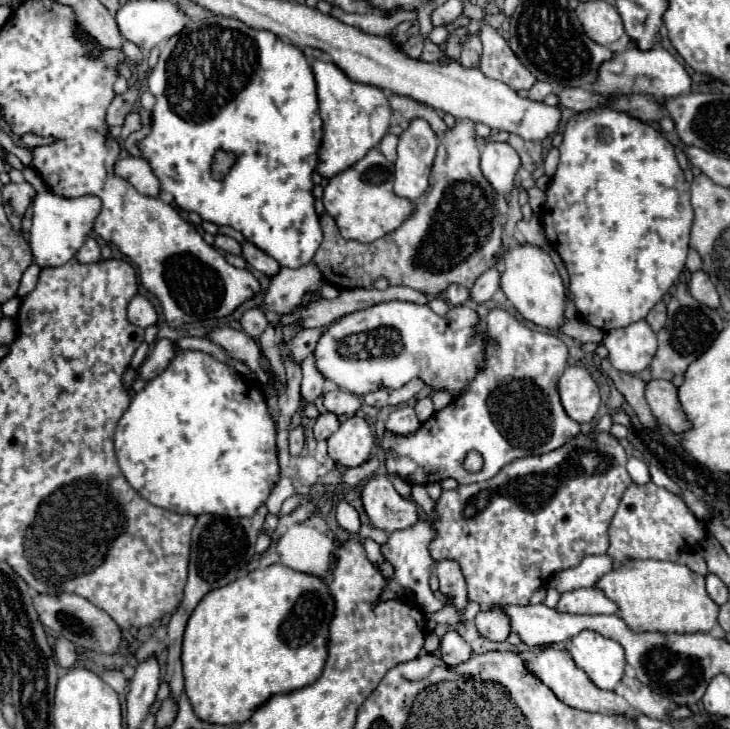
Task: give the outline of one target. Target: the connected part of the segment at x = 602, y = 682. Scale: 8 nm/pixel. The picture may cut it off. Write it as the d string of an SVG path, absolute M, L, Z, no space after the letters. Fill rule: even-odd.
M581 631L571 639L569 653L579 669L605 691L613 691L623 677L625 653L623 647L595 631Z

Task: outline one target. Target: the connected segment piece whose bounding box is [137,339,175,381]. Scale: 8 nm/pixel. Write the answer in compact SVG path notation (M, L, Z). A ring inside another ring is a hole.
M157 339L157 345L151 349L147 359L137 369L137 377L143 381L151 381L155 375L159 375L173 359L175 347L169 339Z

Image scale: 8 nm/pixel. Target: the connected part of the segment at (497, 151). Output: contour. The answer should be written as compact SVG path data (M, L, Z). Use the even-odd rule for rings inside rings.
M487 143L481 151L481 171L491 187L505 199L511 197L519 167L519 155L509 143Z

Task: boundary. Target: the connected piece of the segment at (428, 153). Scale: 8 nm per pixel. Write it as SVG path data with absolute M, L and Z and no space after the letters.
M413 119L399 137L399 157L395 161L395 193L415 201L429 185L431 163L437 151L437 135L423 119Z

